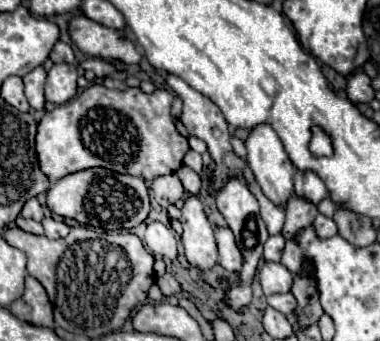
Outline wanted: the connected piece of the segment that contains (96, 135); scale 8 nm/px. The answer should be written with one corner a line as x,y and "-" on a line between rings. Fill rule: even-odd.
93,84
85,88
75,100
43,114
37,130
37,156
41,162
41,170
49,176
51,182
57,182
67,174
87,168
109,168
113,172
139,176
149,182
157,176
177,172
183,164
183,156
189,150
189,142
177,132
171,120
173,98
173,92
167,92
163,88
151,94
145,94
139,88
127,88
125,92
109,90
103,84

